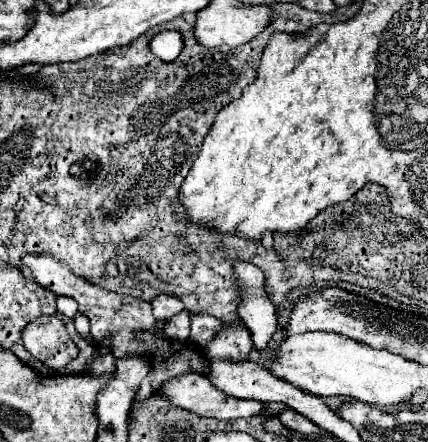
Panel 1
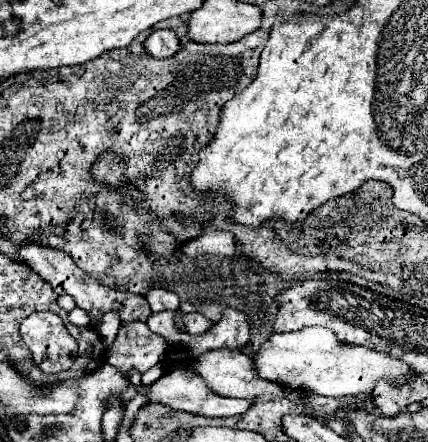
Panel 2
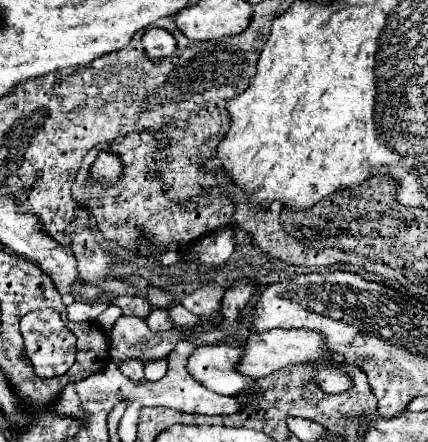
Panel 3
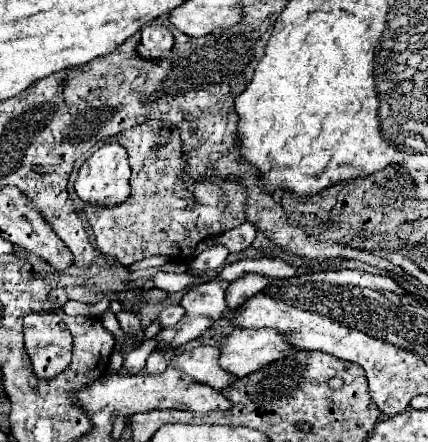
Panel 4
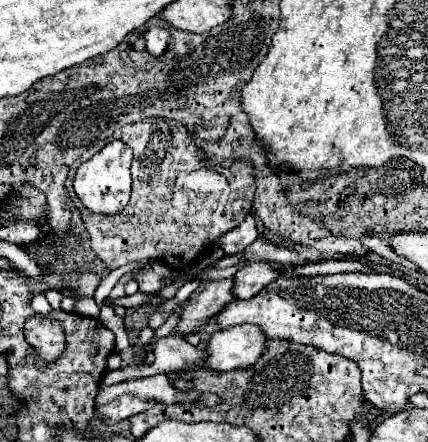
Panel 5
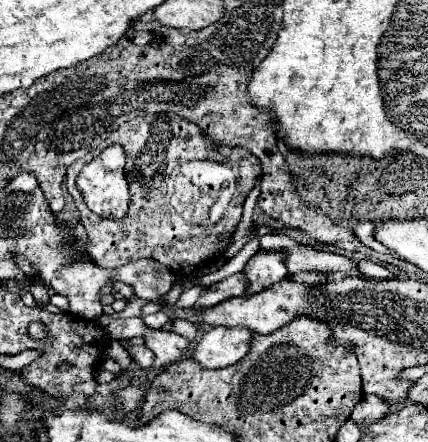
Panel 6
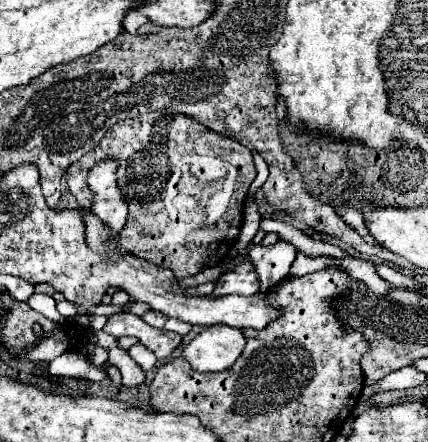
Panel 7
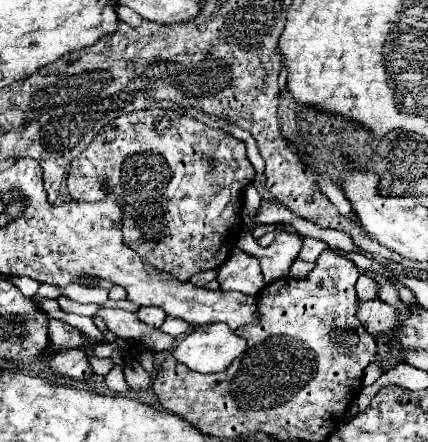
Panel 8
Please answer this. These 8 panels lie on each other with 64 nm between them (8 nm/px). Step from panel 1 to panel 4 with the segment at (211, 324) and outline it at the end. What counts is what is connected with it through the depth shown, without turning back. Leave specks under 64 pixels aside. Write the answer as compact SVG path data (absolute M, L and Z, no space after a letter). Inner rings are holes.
M176 304L176 306L168 306L168 308L164 308L158 316L156 316L156 320L160 322L160 326L174 326L180 318L184 316L184 308L180 306L180 304Z

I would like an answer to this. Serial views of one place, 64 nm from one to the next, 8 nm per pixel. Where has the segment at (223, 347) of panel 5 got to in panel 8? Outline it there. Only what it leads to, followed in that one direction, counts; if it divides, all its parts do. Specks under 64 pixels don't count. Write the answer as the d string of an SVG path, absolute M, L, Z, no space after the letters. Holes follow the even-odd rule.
M208 324L198 326L184 338L176 340L176 344L172 346L172 356L196 372L224 372L230 366L230 362L244 352L244 348L246 340L236 336L234 330L230 330L226 324Z

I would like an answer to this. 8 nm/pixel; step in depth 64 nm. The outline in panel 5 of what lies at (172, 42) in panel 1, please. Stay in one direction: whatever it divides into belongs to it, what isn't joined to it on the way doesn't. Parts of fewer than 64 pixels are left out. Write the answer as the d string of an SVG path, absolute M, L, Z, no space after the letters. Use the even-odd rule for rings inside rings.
M150 26L146 32L144 32L144 38L146 38L146 50L152 52L154 56L162 54L164 48L168 46L168 38L170 38L170 32L166 28L160 28L160 26Z

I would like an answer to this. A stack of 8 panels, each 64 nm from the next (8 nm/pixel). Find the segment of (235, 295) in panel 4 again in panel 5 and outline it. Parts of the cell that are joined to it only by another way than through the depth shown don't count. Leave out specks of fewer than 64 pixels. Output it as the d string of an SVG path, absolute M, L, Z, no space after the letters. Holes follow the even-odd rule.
M250 260L244 268L240 268L234 276L234 294L236 298L252 298L272 280L280 278L280 270L274 268L268 260ZM270 278L270 280L268 280Z

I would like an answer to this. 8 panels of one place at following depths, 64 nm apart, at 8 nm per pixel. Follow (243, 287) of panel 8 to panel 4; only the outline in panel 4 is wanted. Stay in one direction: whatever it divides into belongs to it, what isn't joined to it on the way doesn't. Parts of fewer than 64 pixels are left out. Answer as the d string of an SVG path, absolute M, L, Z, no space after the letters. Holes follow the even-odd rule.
M210 280L190 288L190 292L186 292L182 298L182 302L186 302L186 314L174 328L164 328L156 336L158 344L182 346L192 338L200 338L200 334L228 310L224 304L226 288L226 280Z

